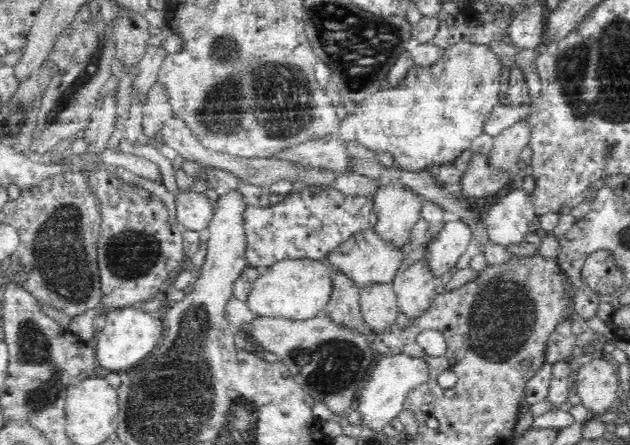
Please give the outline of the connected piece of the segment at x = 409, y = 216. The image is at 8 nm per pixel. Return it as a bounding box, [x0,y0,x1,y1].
[374,181,428,245]

